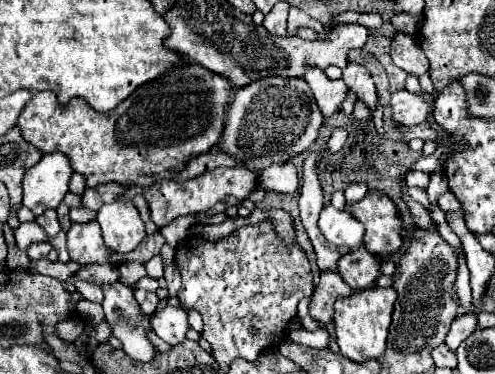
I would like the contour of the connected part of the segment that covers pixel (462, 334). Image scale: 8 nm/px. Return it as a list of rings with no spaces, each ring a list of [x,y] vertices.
[[[469,311],[461,317],[457,317],[453,323],[451,323],[451,331],[447,335],[447,345],[449,349],[457,349],[461,345],[461,341],[465,341],[473,331],[477,329],[477,313],[475,311]]]

